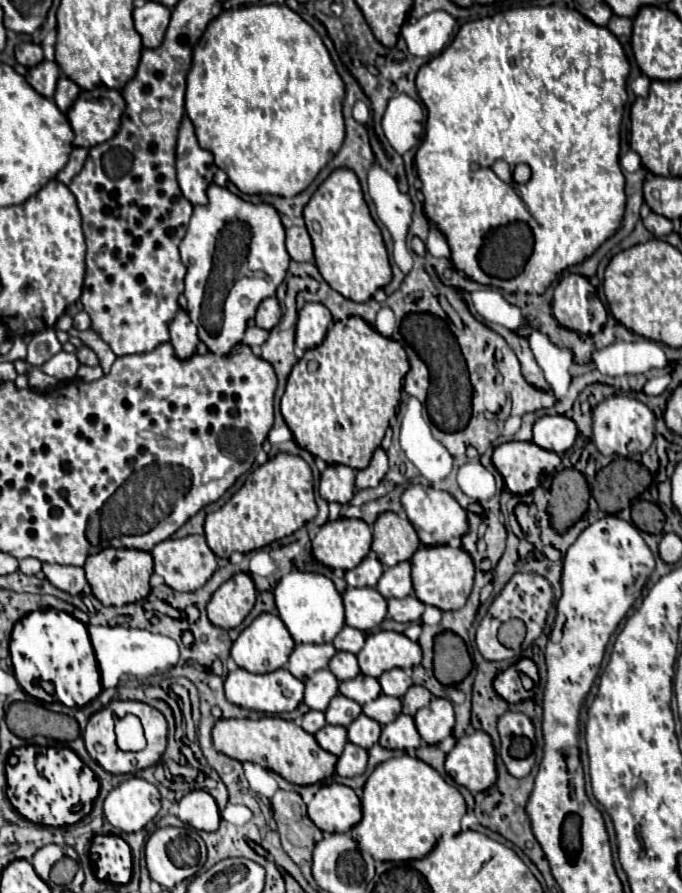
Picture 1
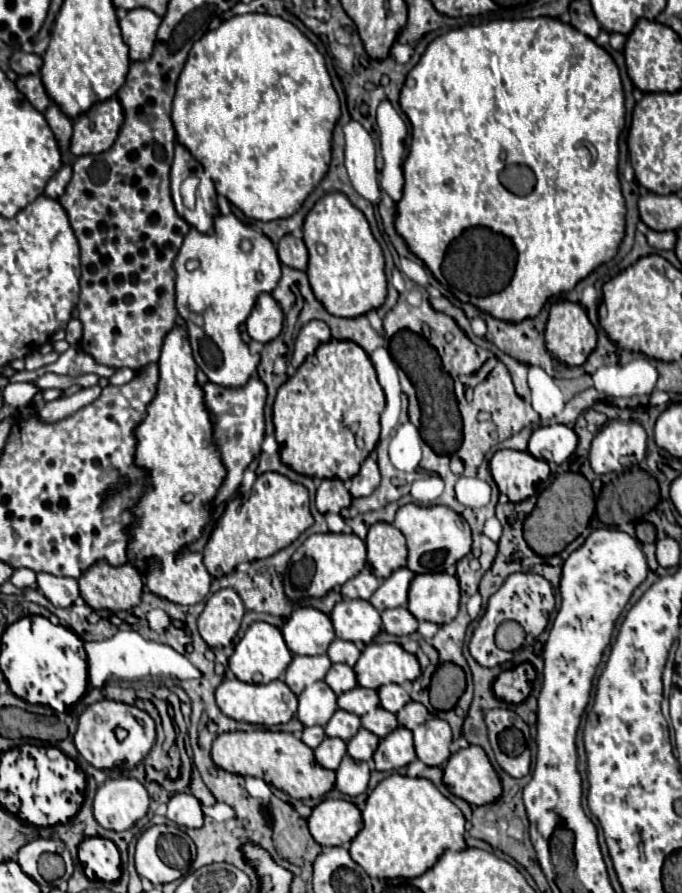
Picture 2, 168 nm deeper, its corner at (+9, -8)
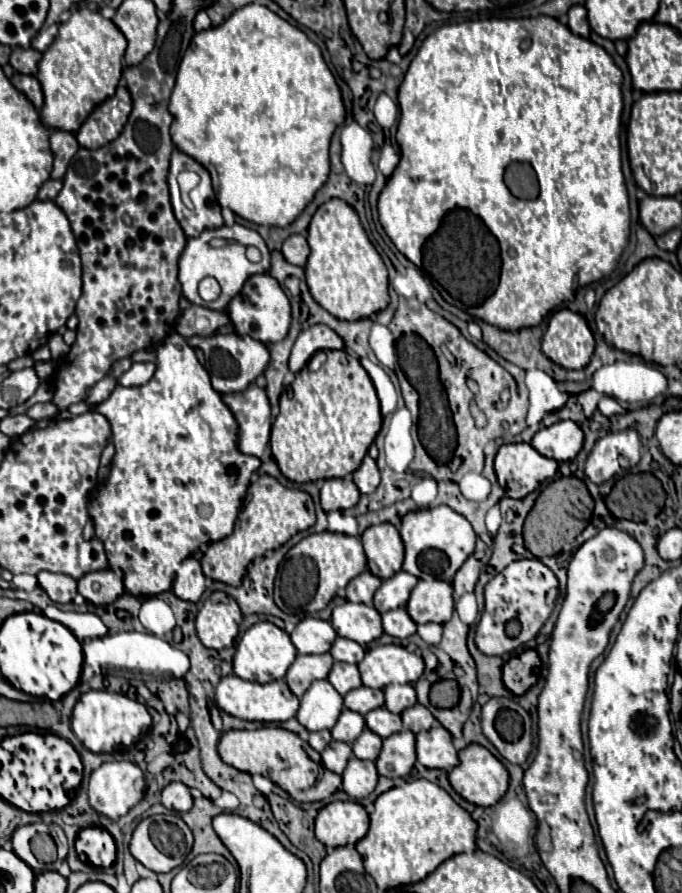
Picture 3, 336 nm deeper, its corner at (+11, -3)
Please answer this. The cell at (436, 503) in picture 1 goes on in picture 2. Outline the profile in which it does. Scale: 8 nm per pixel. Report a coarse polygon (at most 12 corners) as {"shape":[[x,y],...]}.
{"shape":[[405,504],[407,568],[455,574],[471,530],[447,506]]}

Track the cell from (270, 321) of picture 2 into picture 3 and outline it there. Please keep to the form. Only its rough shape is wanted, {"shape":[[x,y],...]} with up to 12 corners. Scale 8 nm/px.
{"shape":[[269,273],[251,275],[225,313],[237,335],[283,341],[291,305]]}

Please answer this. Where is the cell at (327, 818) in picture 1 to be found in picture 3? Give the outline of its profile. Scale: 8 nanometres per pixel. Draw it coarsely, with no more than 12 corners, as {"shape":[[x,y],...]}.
{"shape":[[333,801],[315,819],[325,847],[355,845],[369,831],[357,801]]}

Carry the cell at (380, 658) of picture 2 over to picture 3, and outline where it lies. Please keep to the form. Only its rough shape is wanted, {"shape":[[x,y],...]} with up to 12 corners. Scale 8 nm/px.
{"shape":[[379,645],[359,663],[363,685],[415,683],[423,659]]}

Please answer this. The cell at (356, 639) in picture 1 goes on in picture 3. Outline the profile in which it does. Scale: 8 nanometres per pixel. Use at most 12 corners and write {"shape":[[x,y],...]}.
{"shape":[[337,637],[331,651],[335,661],[359,663],[363,647]]}

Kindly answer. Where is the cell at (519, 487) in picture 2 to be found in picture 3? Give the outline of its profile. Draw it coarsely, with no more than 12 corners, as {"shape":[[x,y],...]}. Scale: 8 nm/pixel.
{"shape":[[531,443],[501,445],[495,457],[499,485],[523,499],[559,463]]}

